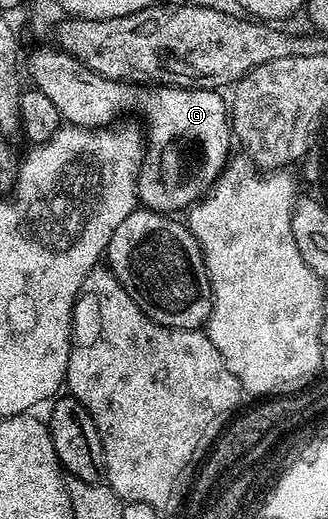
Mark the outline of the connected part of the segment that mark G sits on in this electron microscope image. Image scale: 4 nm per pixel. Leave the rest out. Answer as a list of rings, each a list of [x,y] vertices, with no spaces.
[[[43,48],[37,53],[37,58],[33,58],[31,63],[33,70],[32,85],[43,92],[43,96],[47,96],[47,100],[51,100],[51,104],[55,104],[55,108],[59,108],[62,119],[71,126],[88,126],[90,128],[105,128],[110,124],[116,123],[117,117],[120,114],[125,114],[128,110],[134,110],[137,114],[142,114],[145,117],[144,129],[147,131],[147,149],[145,151],[145,161],[141,164],[141,171],[137,177],[137,197],[140,205],[146,210],[159,210],[162,212],[173,212],[169,210],[181,210],[193,205],[208,191],[209,187],[213,185],[213,181],[221,175],[225,168],[225,163],[231,157],[231,127],[230,127],[230,111],[227,109],[226,99],[220,98],[220,93],[217,90],[181,90],[178,86],[155,86],[152,84],[134,84],[131,82],[116,82],[110,78],[99,76],[95,72],[91,72],[85,65],[83,65],[76,58],[65,54],[64,51],[58,48]]]

